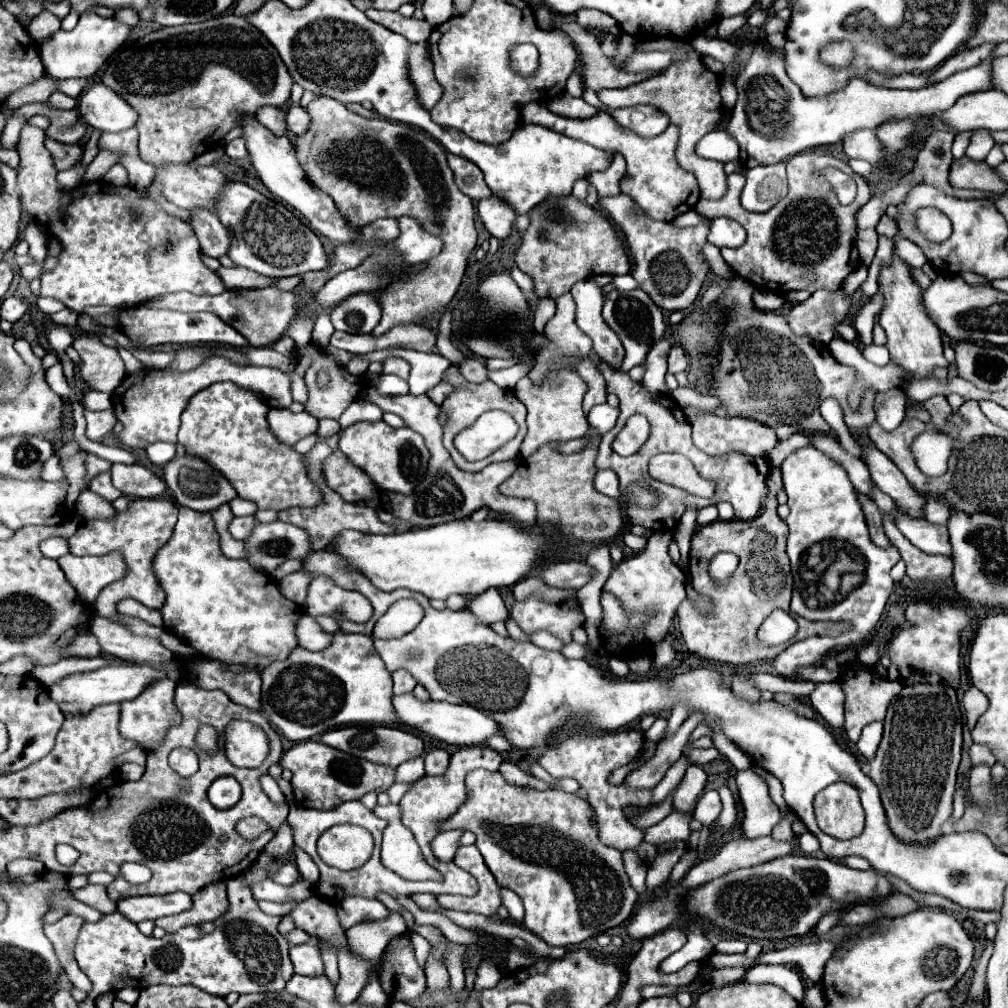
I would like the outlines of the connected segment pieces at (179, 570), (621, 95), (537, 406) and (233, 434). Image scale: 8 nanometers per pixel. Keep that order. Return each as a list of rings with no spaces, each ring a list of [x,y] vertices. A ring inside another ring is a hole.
[[[180,508],[172,538],[154,556],[154,574],[166,592],[166,602],[160,608],[164,628],[202,654],[226,664],[258,664],[264,668],[266,664],[288,658],[292,648],[298,646],[296,624],[304,608],[292,604],[292,600],[286,600],[282,594],[278,596],[278,592],[274,596],[278,586],[270,574],[256,572],[246,560],[232,560],[222,554],[220,536],[210,512]]]
[[[692,52],[692,56],[688,56],[688,60],[672,64],[670,68],[666,68],[662,74],[658,74],[654,78],[648,78],[648,80],[634,84],[634,86],[628,86],[628,88],[604,89],[599,91],[597,95],[601,102],[614,110],[626,108],[626,106],[638,106],[638,104],[650,104],[650,106],[656,106],[658,110],[662,110],[670,118],[670,122],[680,128],[680,142],[678,142],[678,150],[676,150],[676,160],[684,170],[688,170],[696,176],[700,195],[704,198],[710,198],[710,200],[724,196],[724,190],[728,188],[724,164],[716,162],[716,160],[700,158],[696,154],[698,140],[716,128],[716,120],[720,120],[720,112],[722,112],[720,76],[710,72],[702,64],[700,56],[696,56]]]
[[[562,370],[554,376],[550,376],[540,386],[534,386],[528,376],[518,380],[514,394],[528,408],[528,434],[526,434],[526,438],[522,442],[522,450],[520,450],[520,454],[524,458],[546,442],[552,442],[552,440],[566,442],[572,438],[582,438],[586,434],[588,420],[582,412],[584,392],[586,392],[584,380],[580,380],[580,376],[576,376],[576,372],[572,372],[572,370]]]
[[[216,382],[196,396],[192,396],[188,408],[182,414],[182,426],[178,434],[178,442],[186,446],[188,454],[204,458],[208,464],[212,464],[216,470],[220,470],[232,486],[238,490],[238,496],[244,500],[252,500],[258,510],[288,510],[294,506],[316,506],[322,498],[316,484],[306,476],[306,466],[302,460],[302,454],[294,452],[290,446],[276,440],[276,436],[270,432],[266,422],[268,406],[256,398],[254,392],[248,392],[232,382]]]

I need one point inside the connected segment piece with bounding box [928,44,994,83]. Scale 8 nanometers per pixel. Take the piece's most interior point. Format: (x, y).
(962, 60)

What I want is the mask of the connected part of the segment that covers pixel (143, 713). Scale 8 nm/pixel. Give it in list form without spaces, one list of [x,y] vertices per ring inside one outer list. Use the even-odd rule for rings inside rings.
[[[166,678],[166,680],[150,684],[138,698],[134,698],[130,702],[122,702],[120,704],[120,734],[126,740],[138,742],[138,746],[144,752],[152,752],[152,750],[160,748],[160,744],[164,742],[164,736],[168,734],[168,728],[180,724],[180,720],[182,720],[176,704],[174,704],[174,688],[176,688],[176,682]]]

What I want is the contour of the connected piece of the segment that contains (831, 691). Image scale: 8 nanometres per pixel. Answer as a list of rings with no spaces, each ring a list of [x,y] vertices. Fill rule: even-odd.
[[[816,682],[816,690],[810,694],[810,706],[836,732],[842,732],[842,724],[844,724],[844,690],[842,690],[840,682],[830,682],[830,684]]]

